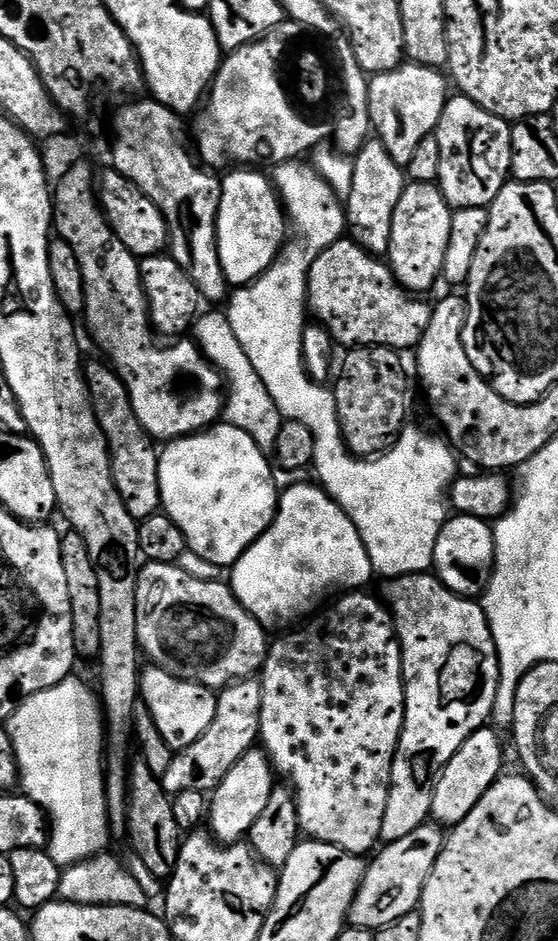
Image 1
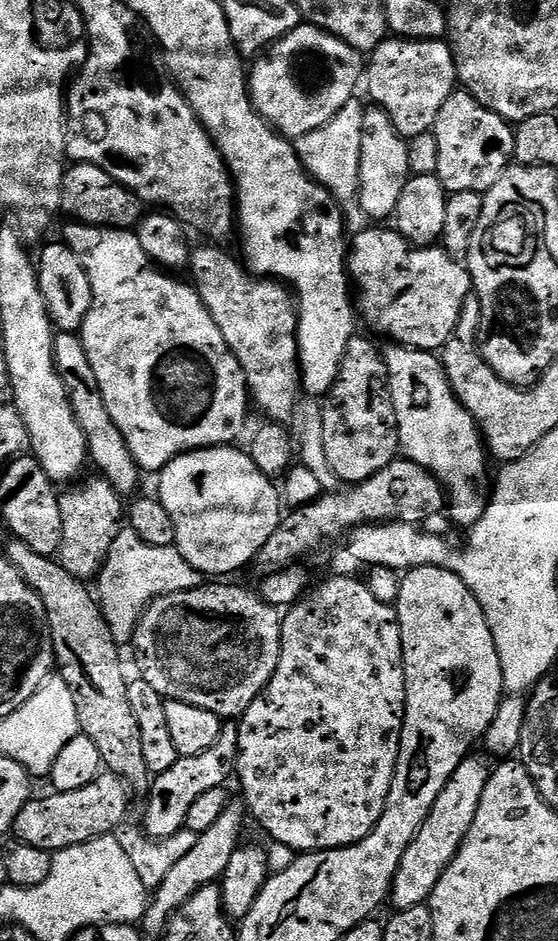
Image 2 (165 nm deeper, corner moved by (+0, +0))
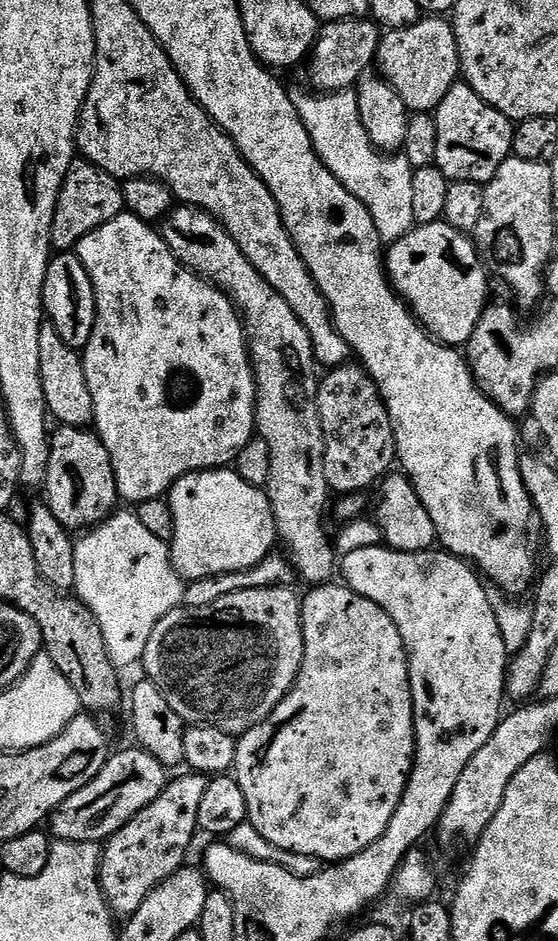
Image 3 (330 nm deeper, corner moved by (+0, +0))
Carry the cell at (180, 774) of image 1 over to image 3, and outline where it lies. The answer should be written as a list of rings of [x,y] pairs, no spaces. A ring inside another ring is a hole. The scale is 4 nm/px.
[[[187,774],[188,776],[180,776],[173,779],[167,787],[164,788],[164,793],[161,794],[157,800],[150,802],[150,806],[146,806],[142,811],[133,818],[126,826],[122,826],[122,830],[118,830],[102,848],[102,859],[100,861],[100,889],[104,892],[104,900],[108,904],[108,907],[112,909],[113,913],[117,917],[127,918],[133,916],[138,910],[138,906],[142,906],[142,902],[146,902],[146,898],[150,895],[159,884],[161,884],[166,878],[170,878],[174,875],[179,868],[185,867],[186,861],[184,860],[188,856],[187,848],[191,846],[192,839],[198,836],[198,806],[202,802],[202,794],[206,794],[206,786],[208,780],[200,774]]]

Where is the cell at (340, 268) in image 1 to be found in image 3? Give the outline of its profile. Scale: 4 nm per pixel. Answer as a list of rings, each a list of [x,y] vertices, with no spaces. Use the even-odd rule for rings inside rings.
[[[443,219],[413,227],[401,240],[391,241],[386,252],[386,271],[400,299],[435,339],[449,348],[459,349],[467,345],[474,334],[474,326],[478,326],[490,303],[490,272],[476,251],[475,243],[465,233],[454,230],[454,226],[444,223]]]

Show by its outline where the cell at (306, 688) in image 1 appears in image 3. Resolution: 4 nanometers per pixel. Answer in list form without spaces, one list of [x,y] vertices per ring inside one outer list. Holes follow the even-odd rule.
[[[332,582],[327,586],[316,586],[311,589],[312,592],[307,597],[303,597],[303,614],[304,614],[304,662],[300,667],[299,678],[296,679],[296,685],[289,690],[286,698],[275,708],[268,717],[264,719],[258,726],[254,726],[250,731],[243,733],[236,742],[236,767],[234,775],[238,786],[242,786],[242,794],[246,794],[246,806],[248,807],[247,823],[254,826],[254,830],[258,830],[258,834],[262,834],[262,838],[266,838],[266,842],[274,842],[274,846],[282,846],[282,850],[290,850],[294,854],[306,854],[313,856],[315,860],[321,862],[339,862],[349,860],[354,854],[358,854],[362,850],[366,850],[366,846],[370,846],[374,842],[378,842],[378,838],[382,838],[386,834],[386,826],[390,826],[390,818],[394,818],[394,810],[398,810],[398,806],[402,802],[402,794],[408,785],[408,779],[412,773],[412,763],[416,760],[416,727],[414,726],[414,706],[412,705],[412,691],[410,690],[410,674],[408,673],[408,655],[404,649],[402,642],[402,634],[398,634],[398,626],[394,626],[394,622],[390,618],[390,614],[386,614],[386,610],[382,610],[382,606],[378,606],[374,602],[370,602],[370,598],[362,598],[362,594],[358,594],[354,589],[345,586],[340,582]]]

